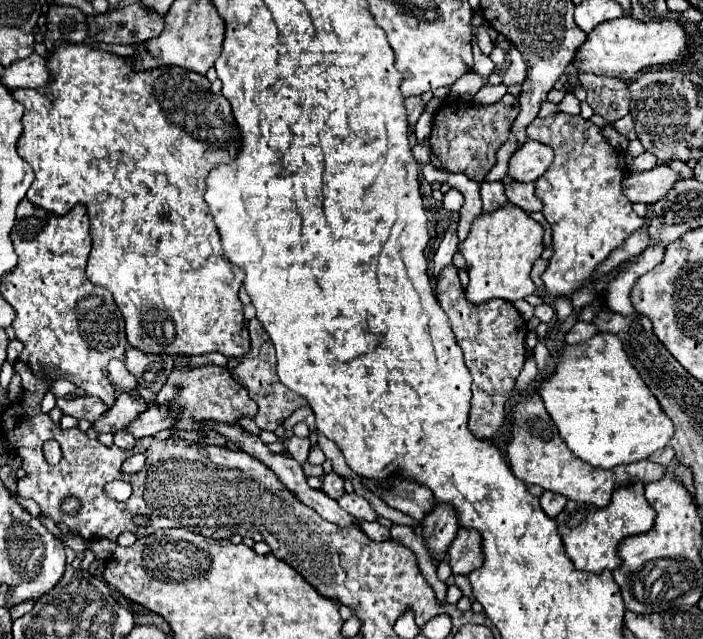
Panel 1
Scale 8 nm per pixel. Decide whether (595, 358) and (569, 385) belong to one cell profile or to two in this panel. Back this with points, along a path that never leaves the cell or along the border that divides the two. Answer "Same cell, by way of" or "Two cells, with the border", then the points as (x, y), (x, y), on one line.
Same cell, by way of (595, 367)

